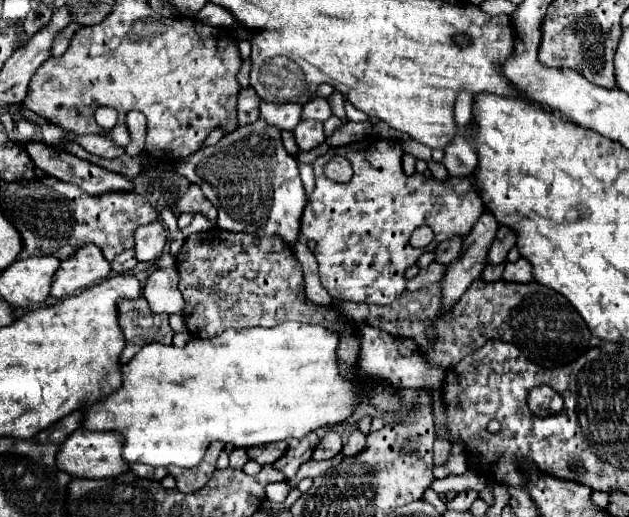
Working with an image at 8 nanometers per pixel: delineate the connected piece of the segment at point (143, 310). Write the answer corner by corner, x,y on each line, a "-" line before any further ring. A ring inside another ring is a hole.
143,297
133,301
119,301
119,325
127,341
127,347
121,357
123,363
131,361
131,357
137,355
149,343
171,345
173,339
173,329
169,325
167,315
155,315

